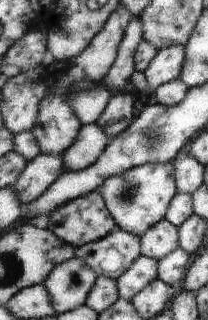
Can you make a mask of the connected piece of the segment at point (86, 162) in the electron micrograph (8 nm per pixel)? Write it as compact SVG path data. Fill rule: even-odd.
M98 123L86 125L78 140L64 154L65 172L81 171L90 168L101 160L101 156L110 146L112 136Z

